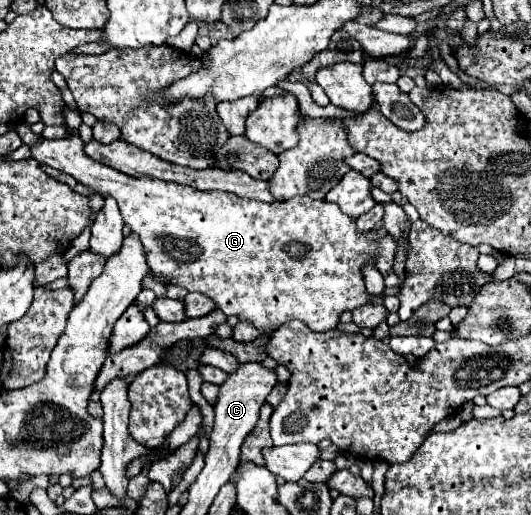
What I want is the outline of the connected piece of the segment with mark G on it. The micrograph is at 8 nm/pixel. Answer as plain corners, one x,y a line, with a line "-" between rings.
70,129
70,135
64,139
44,139
30,149
32,159
72,175
78,183
82,183
92,193
102,195
104,199
116,199
124,223
140,237
148,267
154,275
162,275
172,285
180,285
188,291
210,297
228,317
236,315
242,321
250,321
264,335
272,335
280,325
292,319
302,321
312,331
330,331
338,325
344,311
352,311
358,305
366,305
384,296
384,293
372,296
366,291
360,267
372,257
370,243
378,243
386,231
378,229
370,233
358,233
354,219
346,217
334,203
316,201
308,195
280,203
262,203
224,191
198,191
190,185
126,177
122,171
114,171
98,161
92,161
84,153
82,139
76,129

